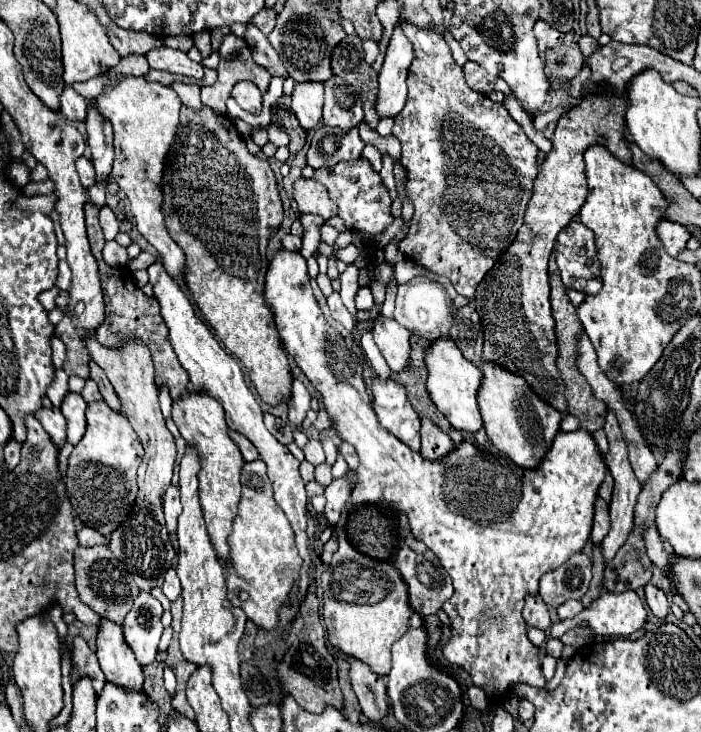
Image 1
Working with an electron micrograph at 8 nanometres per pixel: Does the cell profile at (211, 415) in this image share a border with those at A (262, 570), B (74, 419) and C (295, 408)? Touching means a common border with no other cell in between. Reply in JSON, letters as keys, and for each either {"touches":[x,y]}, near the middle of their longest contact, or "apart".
{"A":{"touches":[234,517]},"B":"apart","C":"apart"}

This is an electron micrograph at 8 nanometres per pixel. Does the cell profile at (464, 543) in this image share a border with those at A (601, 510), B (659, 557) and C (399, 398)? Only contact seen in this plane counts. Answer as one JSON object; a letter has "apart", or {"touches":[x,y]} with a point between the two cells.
{"A":{"touches":[593,518]},"B":"apart","C":{"touches":[387,429]}}

